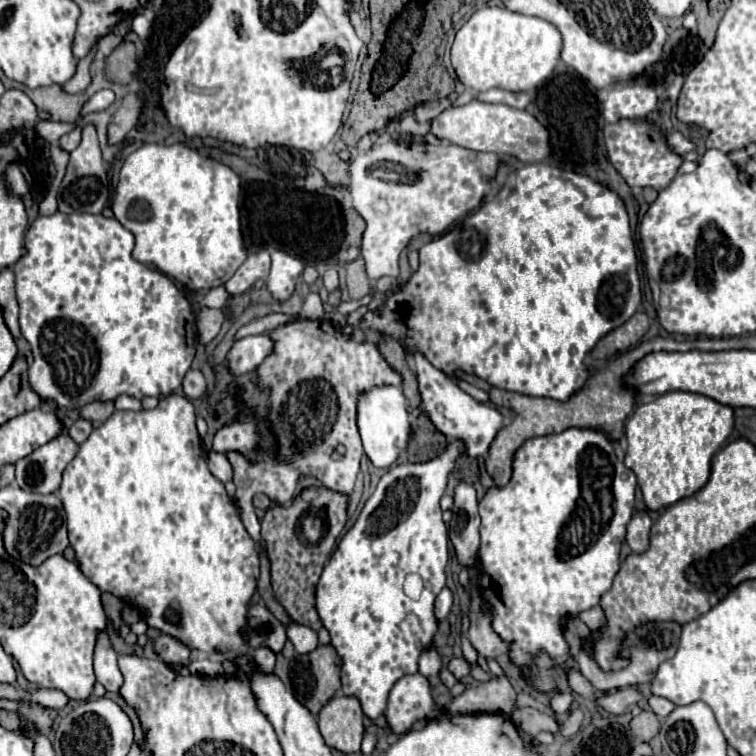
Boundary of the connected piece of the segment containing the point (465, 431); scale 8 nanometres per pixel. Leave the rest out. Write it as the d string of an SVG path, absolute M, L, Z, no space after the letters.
M411 350L411 356L413 356L413 366L419 378L421 398L435 428L451 440L461 440L471 458L485 456L487 450L491 448L491 442L495 440L495 434L499 434L499 430L503 428L503 414L495 406L477 402L469 394L465 394L457 386L457 380L451 378L449 374L443 374L443 370L431 366L431 362L427 362L423 352Z

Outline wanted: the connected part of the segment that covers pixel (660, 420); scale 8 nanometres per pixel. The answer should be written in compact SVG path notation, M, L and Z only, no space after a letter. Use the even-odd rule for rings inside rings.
M667 392L649 404L637 406L625 426L625 436L627 436L625 466L631 468L637 476L647 510L655 510L655 512L663 510L663 508L699 492L709 480L713 454L721 448L721 444L727 440L731 430L733 430L733 408L723 406L703 394Z

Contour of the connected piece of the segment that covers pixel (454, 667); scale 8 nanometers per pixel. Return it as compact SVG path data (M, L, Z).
M453 658L453 660L449 662L449 672L451 672L457 680L463 680L463 672L465 672L465 676L469 674L469 664L467 664L463 658Z

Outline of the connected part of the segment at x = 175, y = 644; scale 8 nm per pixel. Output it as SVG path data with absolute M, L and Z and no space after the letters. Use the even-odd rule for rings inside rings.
M161 634L155 640L155 650L159 652L159 656L163 658L163 662L189 662L189 646L183 646L183 642L179 642L177 638L171 638L169 634Z

